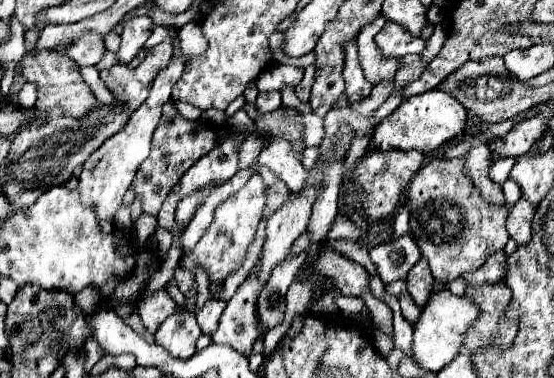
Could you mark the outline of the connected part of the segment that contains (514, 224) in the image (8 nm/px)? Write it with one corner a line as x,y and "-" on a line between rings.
521,199
517,205
509,209
507,217
507,231
517,241
517,245
523,245
531,237
531,219
537,211
537,205
531,205
527,199

